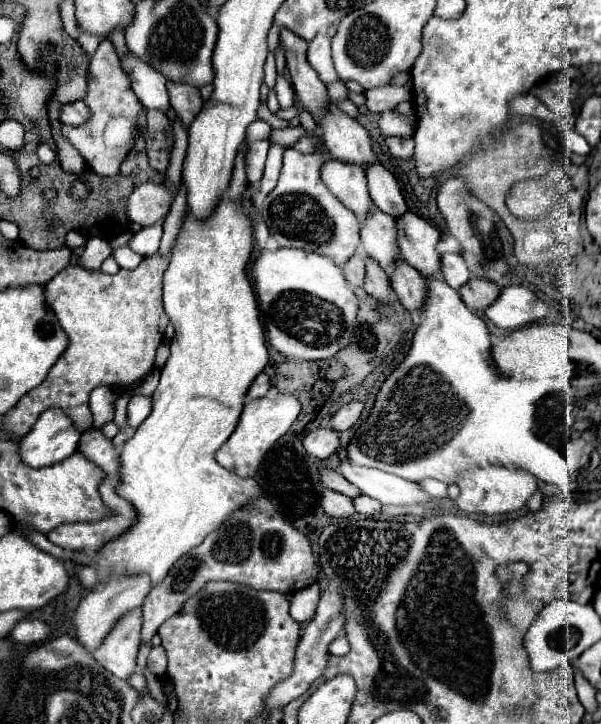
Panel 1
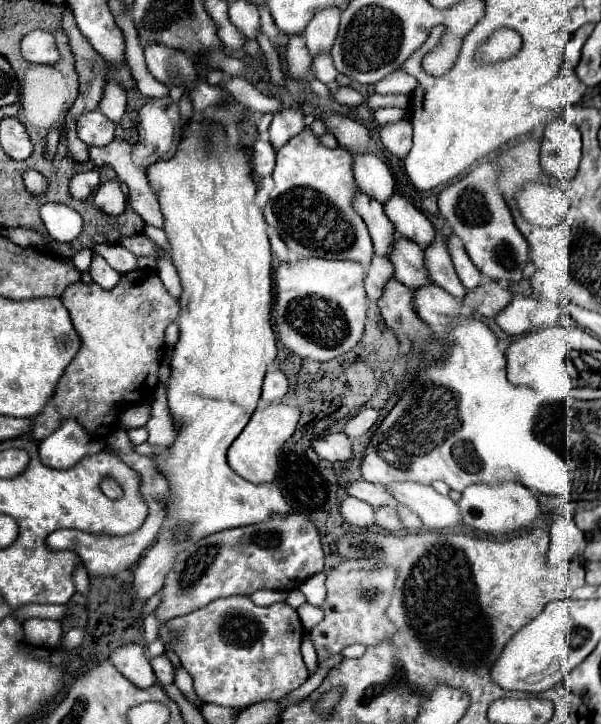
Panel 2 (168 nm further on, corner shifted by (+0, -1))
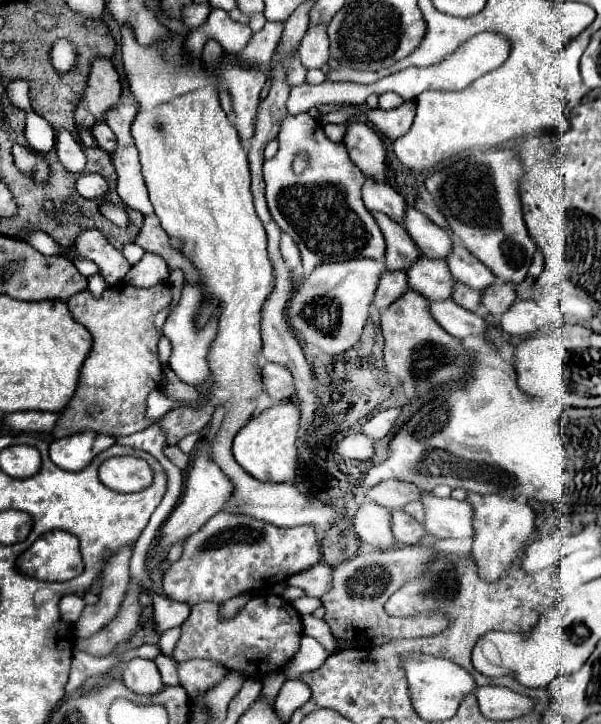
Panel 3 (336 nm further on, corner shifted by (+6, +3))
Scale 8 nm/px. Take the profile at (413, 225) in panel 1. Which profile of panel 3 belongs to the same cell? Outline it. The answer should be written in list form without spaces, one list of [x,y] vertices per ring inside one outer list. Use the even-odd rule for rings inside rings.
[[[455,284],[453,300],[459,306],[463,306],[465,310],[471,310],[471,312],[477,312],[477,308],[481,306],[481,294],[475,292],[473,288],[467,288],[465,284]]]

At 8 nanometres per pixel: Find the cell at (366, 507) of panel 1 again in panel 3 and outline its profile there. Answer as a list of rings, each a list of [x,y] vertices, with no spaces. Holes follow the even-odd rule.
[[[403,510],[393,512],[393,532],[395,532],[397,542],[407,544],[407,546],[419,544],[427,536],[425,528],[417,520],[411,520],[411,516],[405,514]]]

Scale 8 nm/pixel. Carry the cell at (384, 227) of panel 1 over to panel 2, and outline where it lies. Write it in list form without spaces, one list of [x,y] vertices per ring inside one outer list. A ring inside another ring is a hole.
[[[397,234],[387,256],[389,262],[393,264],[393,278],[411,290],[429,282],[429,278],[425,276],[421,252],[423,250],[415,242]]]

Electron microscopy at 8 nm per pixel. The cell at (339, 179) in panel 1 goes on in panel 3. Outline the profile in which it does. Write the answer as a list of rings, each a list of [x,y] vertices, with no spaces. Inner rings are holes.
[[[379,212],[373,216],[387,240],[387,254],[385,254],[387,268],[391,272],[395,272],[395,270],[407,272],[421,258],[419,248],[415,246],[415,242],[411,240],[411,236],[405,232],[405,228],[401,224],[391,222],[389,216],[383,216]]]

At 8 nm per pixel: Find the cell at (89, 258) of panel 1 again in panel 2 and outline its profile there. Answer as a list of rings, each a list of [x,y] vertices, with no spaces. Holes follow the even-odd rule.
[[[93,254],[93,262],[91,262],[91,268],[89,268],[89,274],[91,274],[93,282],[99,284],[99,286],[105,288],[105,290],[113,288],[113,284],[117,284],[117,280],[121,278],[121,274],[115,272],[115,270],[105,262],[105,258],[99,256],[99,254]]]

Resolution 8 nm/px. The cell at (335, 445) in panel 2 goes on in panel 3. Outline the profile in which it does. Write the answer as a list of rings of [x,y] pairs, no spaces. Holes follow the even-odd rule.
[[[349,432],[343,440],[337,442],[337,452],[343,458],[357,458],[357,460],[371,460],[375,454],[375,444],[371,438],[359,432]]]

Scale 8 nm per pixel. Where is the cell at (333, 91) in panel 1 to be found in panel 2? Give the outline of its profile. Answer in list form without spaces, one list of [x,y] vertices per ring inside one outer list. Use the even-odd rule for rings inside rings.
[[[325,54],[325,56],[317,56],[317,60],[313,60],[311,64],[315,76],[323,82],[323,84],[331,84],[337,80],[337,70],[333,68],[333,60],[331,60],[331,54]]]

